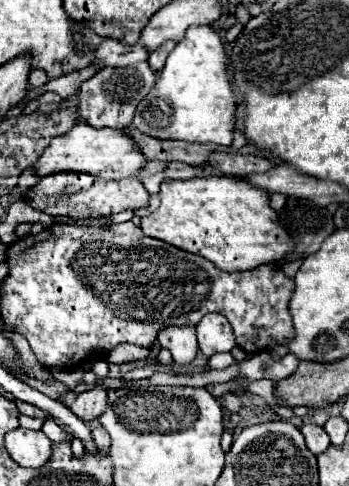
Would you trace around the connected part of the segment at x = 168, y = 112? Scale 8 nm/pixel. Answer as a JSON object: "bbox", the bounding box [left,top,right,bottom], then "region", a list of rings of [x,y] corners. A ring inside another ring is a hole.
{"bbox":[132,26,238,146],"region":[[[190,26],[184,40],[170,52],[156,86],[136,108],[132,126],[160,140],[230,146],[236,124],[236,106],[238,98],[228,80],[222,36],[214,26]],[[158,100],[166,104],[152,104]]]}

